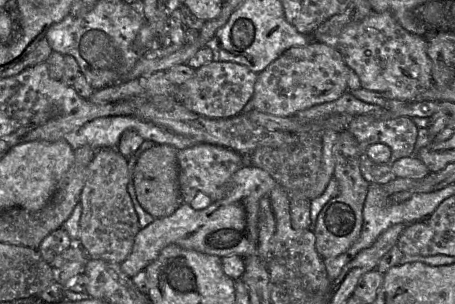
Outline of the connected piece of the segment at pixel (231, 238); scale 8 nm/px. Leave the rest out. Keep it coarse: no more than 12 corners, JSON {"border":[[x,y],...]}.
{"border":[[246,164],[204,209],[182,203],[141,228],[129,277],[170,244],[219,257],[257,252],[260,200],[279,183]]}

